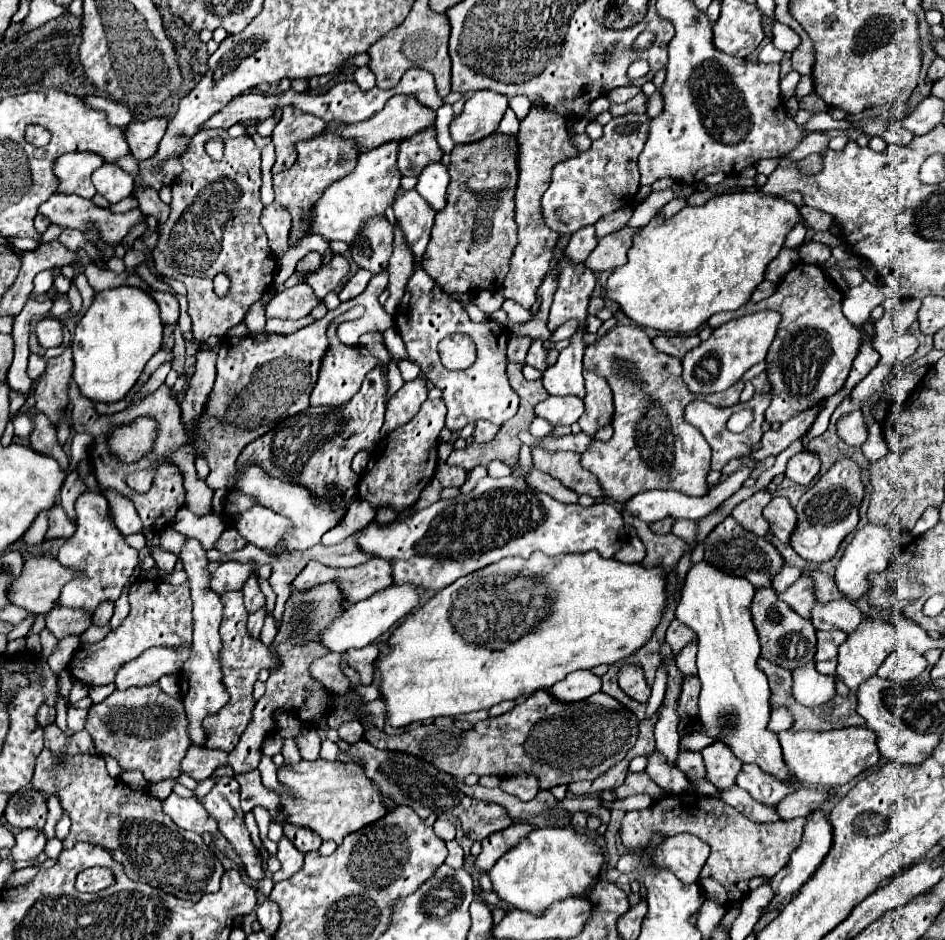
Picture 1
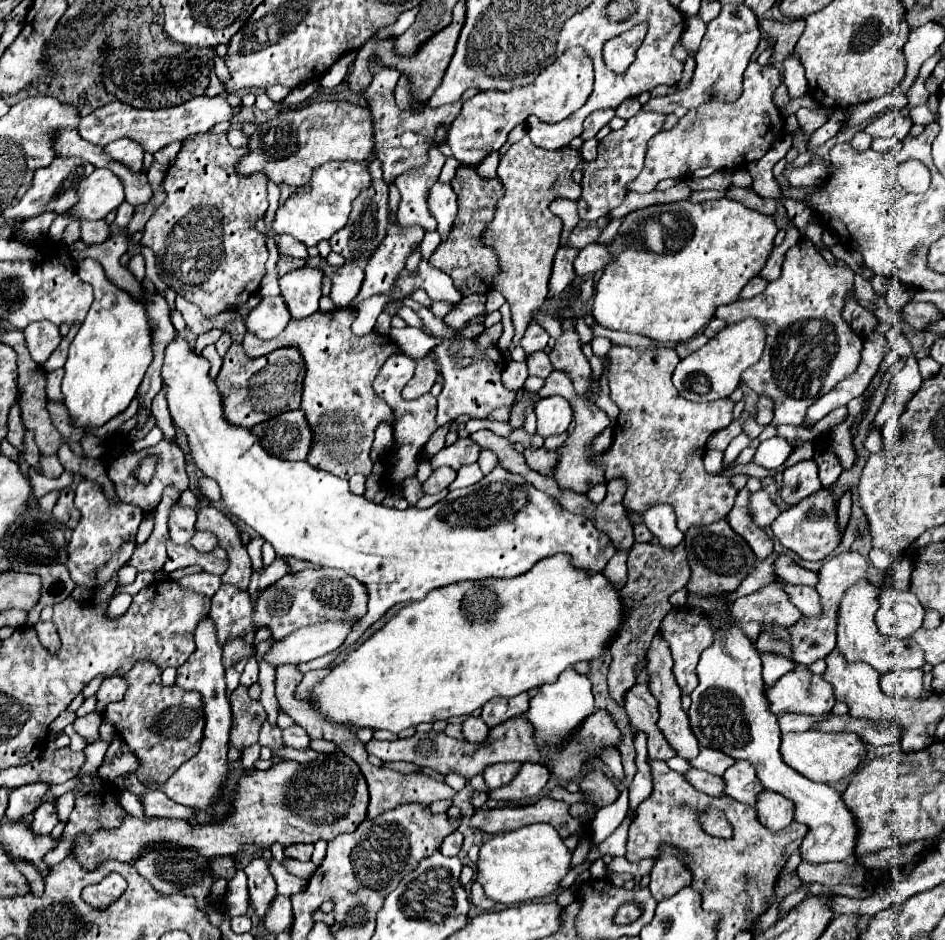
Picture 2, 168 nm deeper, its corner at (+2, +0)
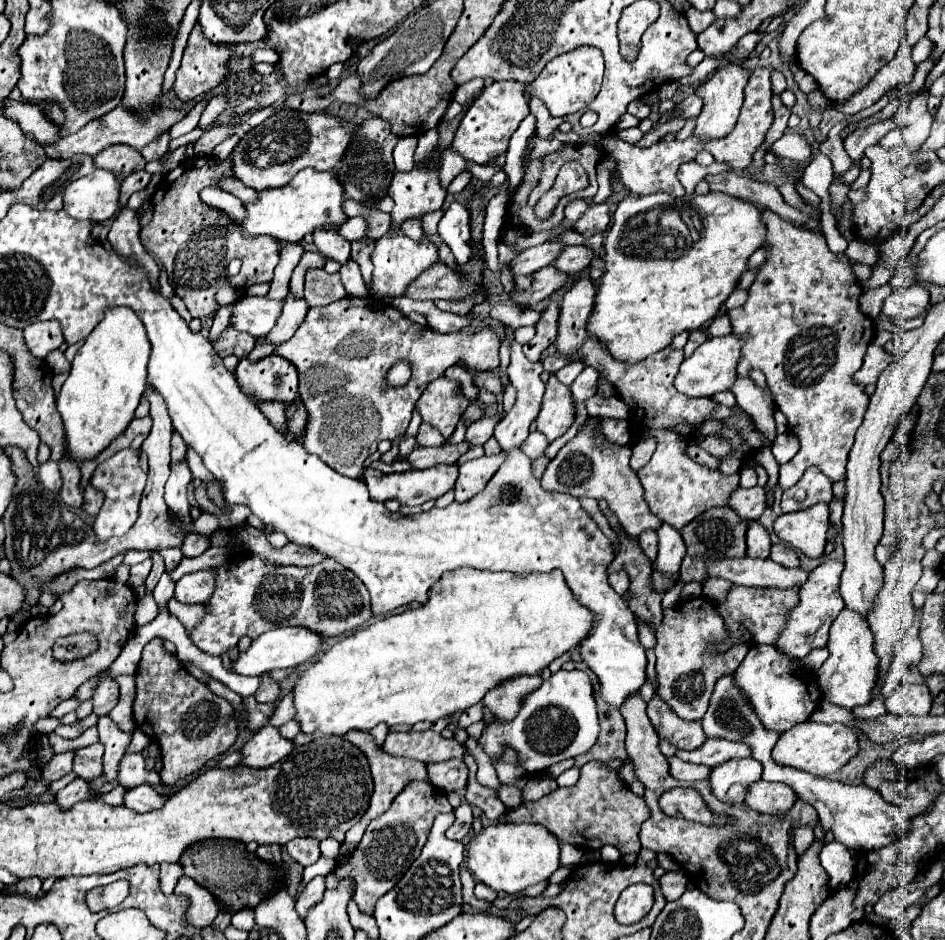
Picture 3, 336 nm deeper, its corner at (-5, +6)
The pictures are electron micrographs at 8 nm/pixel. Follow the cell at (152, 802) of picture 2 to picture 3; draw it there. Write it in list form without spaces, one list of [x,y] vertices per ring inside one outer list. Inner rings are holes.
[[[148,784],[130,788],[124,794],[124,806],[134,812],[148,812],[148,810],[160,808],[164,802],[166,802],[166,796],[162,796],[158,790],[154,790]]]

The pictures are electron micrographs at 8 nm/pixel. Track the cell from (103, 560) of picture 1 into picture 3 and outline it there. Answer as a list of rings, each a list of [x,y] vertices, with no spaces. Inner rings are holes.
[[[124,448],[124,450],[116,452],[112,458],[98,464],[98,468],[94,470],[94,476],[90,480],[98,490],[102,490],[106,494],[104,506],[100,508],[96,522],[94,522],[94,532],[96,532],[98,540],[122,536],[134,526],[134,522],[138,520],[138,504],[140,504],[142,490],[146,486],[146,476],[148,476],[148,460],[142,450]]]

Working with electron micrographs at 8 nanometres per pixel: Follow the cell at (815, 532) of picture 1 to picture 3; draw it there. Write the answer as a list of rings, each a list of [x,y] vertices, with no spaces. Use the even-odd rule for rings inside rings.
[[[816,504],[806,512],[782,514],[774,522],[776,536],[782,542],[790,544],[792,548],[798,548],[800,552],[804,552],[808,558],[822,556],[828,528],[830,528],[830,522],[828,522],[826,504]]]

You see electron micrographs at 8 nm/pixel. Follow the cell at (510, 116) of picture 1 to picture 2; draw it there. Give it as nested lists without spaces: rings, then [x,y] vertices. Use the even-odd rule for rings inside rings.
[[[495,150],[493,154],[489,154],[479,166],[477,166],[477,172],[483,178],[495,178],[497,177],[497,164],[499,164],[499,152],[501,150]]]

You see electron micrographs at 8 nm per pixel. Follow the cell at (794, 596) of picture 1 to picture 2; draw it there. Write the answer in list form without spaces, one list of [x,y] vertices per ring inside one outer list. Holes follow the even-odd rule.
[[[771,582],[749,596],[737,598],[731,606],[731,614],[743,630],[747,630],[751,640],[759,636],[763,622],[793,626],[803,618],[779,582]]]

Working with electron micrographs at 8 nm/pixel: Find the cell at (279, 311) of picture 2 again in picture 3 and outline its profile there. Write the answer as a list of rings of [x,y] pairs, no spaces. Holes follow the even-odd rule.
[[[244,296],[232,306],[230,326],[238,332],[248,332],[254,338],[266,336],[270,328],[274,328],[274,320],[278,320],[278,312],[282,312],[280,300],[270,298],[254,298]]]

